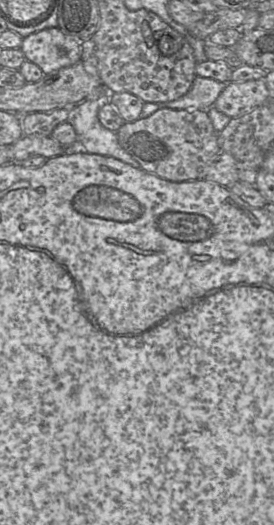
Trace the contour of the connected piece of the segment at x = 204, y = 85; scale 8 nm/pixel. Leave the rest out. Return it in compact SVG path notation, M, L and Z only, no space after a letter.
M196 76L189 91L177 100L158 103L144 103L140 118L151 116L163 108L207 111L214 105L227 83L211 78Z

